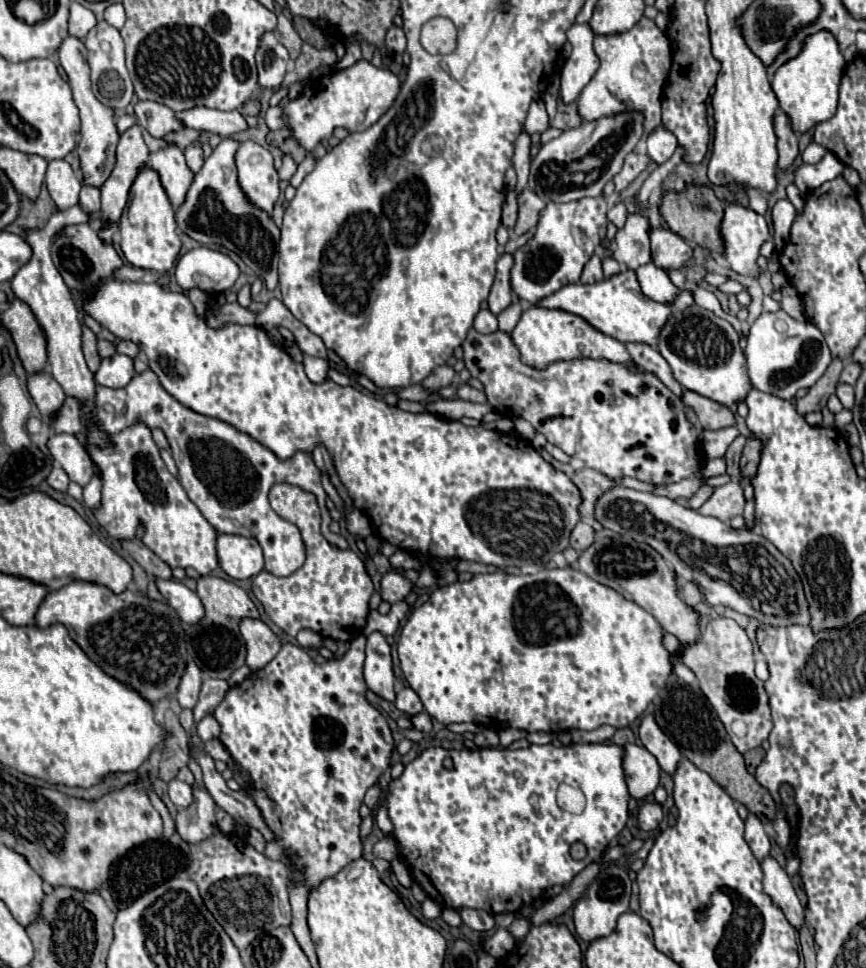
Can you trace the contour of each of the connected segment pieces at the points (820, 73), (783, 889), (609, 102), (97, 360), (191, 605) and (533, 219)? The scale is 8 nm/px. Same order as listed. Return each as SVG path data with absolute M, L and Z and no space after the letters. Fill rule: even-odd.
M821 29L805 37L805 43L797 57L783 63L773 77L773 91L779 99L779 107L789 115L793 129L805 133L819 121L827 121L835 115L837 109L837 89L843 75L845 59L839 49L837 39L831 31Z
M767 857L761 863L763 869L763 891L773 899L775 907L781 907L783 915L789 919L789 923L799 931L805 927L803 919L803 907L795 895L795 889L791 885L791 879L787 877L785 869L771 857Z
M643 17L633 29L615 35L597 35L595 53L601 65L593 79L579 95L579 113L583 121L593 121L603 115L637 109L645 115L645 133L651 133L661 123L661 97L671 67L671 39L659 27Z
M83 325L83 353L85 353L85 359L87 359L89 369L95 373L97 367L101 365L101 357L99 357L99 351L97 351L97 337L85 325Z
M157 579L157 587L163 593L165 599L169 599L169 605L179 613L179 617L193 625L199 623L205 617L203 611L203 603L199 601L199 597L187 589L183 583L179 581L165 581L165 579ZM169 593L169 595L167 595Z
M525 189L519 195L519 217L517 217L517 225L515 225L515 235L523 235L529 229L535 229L539 213L545 209L545 201L541 197L537 197L533 191Z

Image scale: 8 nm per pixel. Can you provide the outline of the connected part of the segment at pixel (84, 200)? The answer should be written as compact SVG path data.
M83 185L83 187L81 187L81 193L79 193L79 207L81 207L81 209L87 213L87 217L91 219L91 215L101 209L99 191L97 191L95 187Z

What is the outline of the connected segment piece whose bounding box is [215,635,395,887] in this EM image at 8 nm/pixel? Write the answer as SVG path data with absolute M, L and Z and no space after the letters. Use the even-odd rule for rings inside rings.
M365 635L351 641L343 659L323 665L311 661L303 647L287 643L261 671L253 671L243 683L231 687L215 709L215 719L221 725L221 743L251 775L253 783L247 791L261 809L265 823L279 835L277 843L267 843L265 855L285 861L285 849L291 849L309 887L337 875L345 865L361 857L359 807L365 791L377 783L381 773L389 767L395 747L385 717L365 699L363 661Z

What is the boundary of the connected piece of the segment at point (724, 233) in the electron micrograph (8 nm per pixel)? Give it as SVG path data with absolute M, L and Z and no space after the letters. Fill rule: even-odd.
M729 201L725 203L719 231L723 255L727 257L731 269L739 275L757 273L759 267L755 261L759 257L759 247L769 239L769 225L765 217L737 201Z

